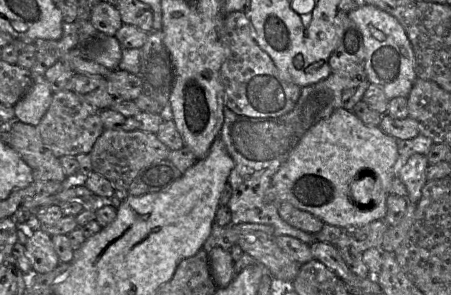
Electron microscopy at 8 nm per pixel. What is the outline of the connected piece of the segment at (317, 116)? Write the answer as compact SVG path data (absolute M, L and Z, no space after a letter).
M365 69L356 76L332 73L316 84L301 88L294 108L279 117L248 118L225 107L220 138L235 162L228 178L232 195L227 207L231 212L232 224L268 224L273 227L274 236L291 236L308 245L317 241L314 234L294 228L280 217L278 207L273 203L272 178L313 125L339 108L352 111L363 99L370 84Z

